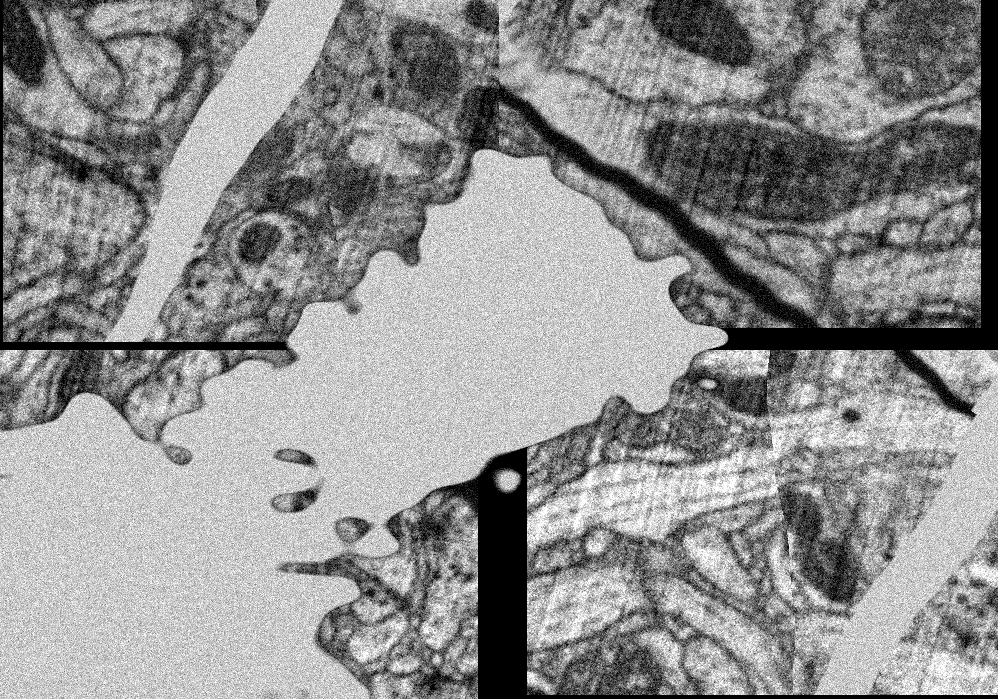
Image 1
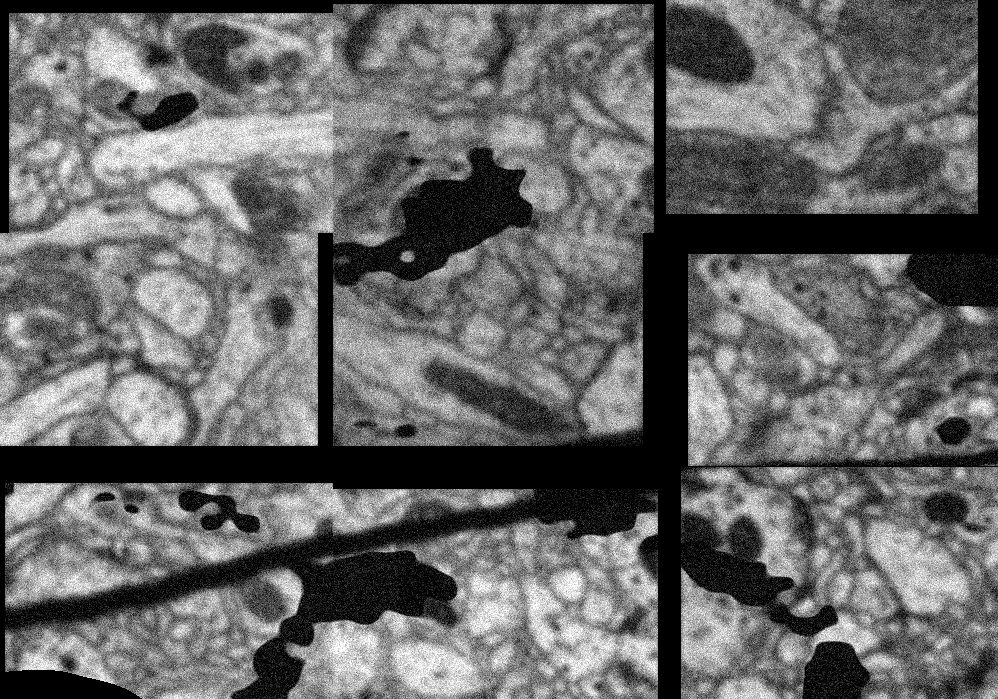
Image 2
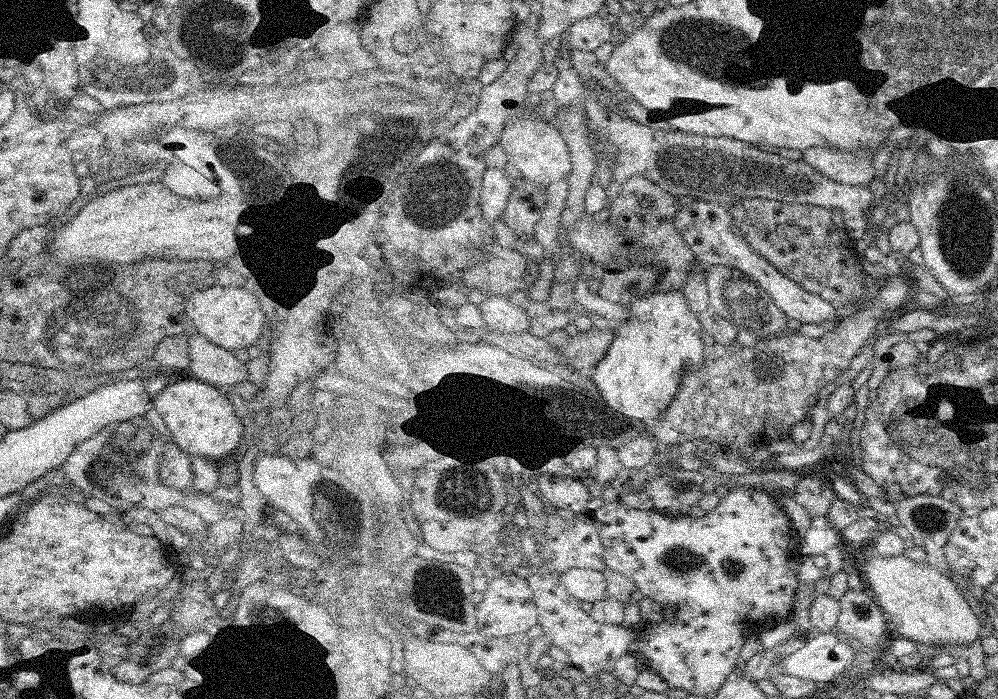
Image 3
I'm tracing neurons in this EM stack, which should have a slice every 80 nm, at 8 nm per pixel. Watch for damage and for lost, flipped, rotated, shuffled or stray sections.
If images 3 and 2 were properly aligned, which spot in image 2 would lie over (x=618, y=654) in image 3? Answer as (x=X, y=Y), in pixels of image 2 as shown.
(x=606, y=658)

